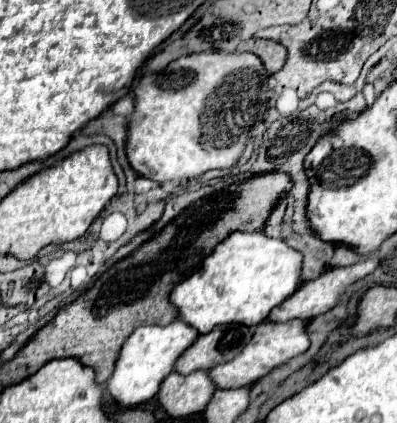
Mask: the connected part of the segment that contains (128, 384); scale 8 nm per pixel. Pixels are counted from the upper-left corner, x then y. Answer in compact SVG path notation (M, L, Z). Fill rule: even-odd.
M174 320L168 326L150 324L150 326L136 328L126 338L126 342L120 350L116 370L106 384L108 392L122 406L136 406L136 404L148 402L150 398L154 398L158 394L162 380L174 370L176 360L182 356L182 352L190 344L196 342L196 338L198 338L198 332L194 328L190 328L184 320Z

